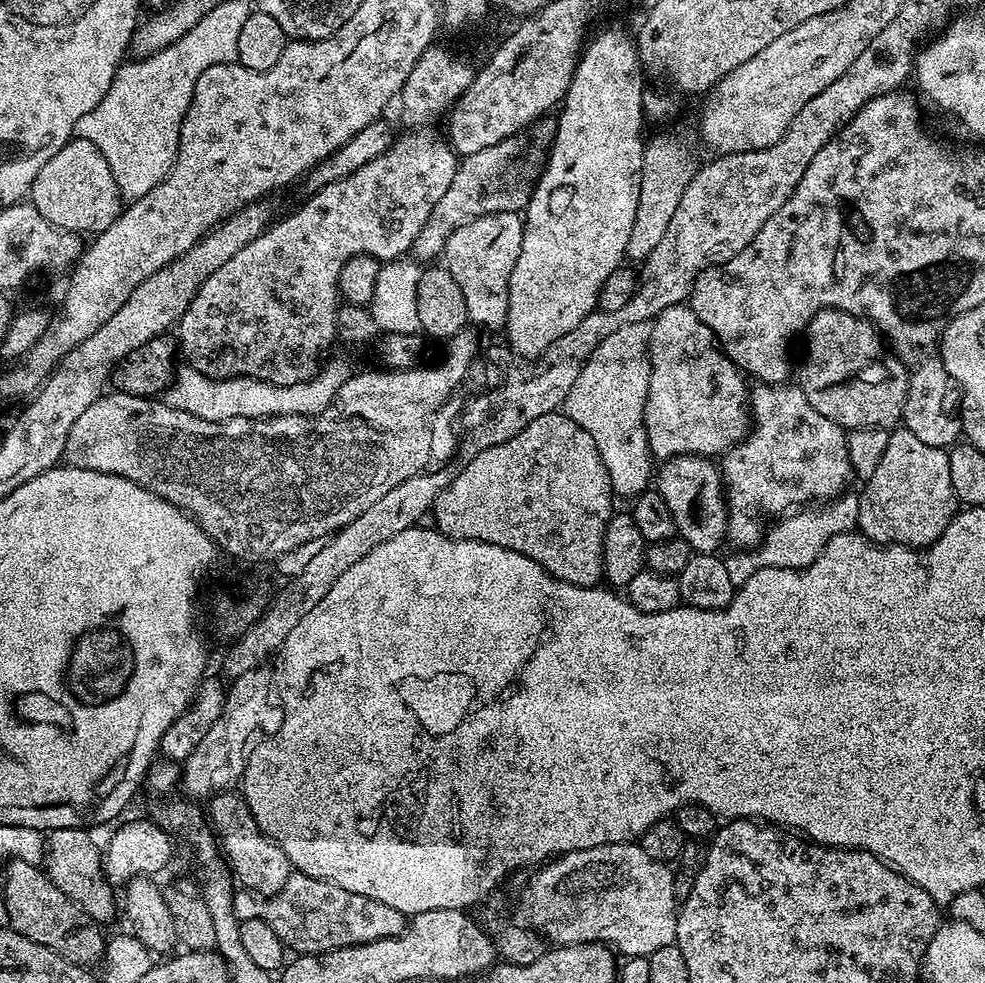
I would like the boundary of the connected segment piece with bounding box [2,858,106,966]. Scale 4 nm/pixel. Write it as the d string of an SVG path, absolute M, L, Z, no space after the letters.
M13 858L3 865L4 892L2 898L6 902L8 915L7 927L18 934L30 938L30 942L38 942L75 964L92 966L104 955L106 936L103 936L101 925L90 918L54 882L43 867L31 864L19 858Z

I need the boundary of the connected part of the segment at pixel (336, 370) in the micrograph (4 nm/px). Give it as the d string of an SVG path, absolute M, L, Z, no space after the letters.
M332 360L323 365L320 373L304 384L278 386L255 380L249 376L235 376L229 380L216 380L184 362L175 369L175 379L163 393L162 399L171 408L181 408L198 418L222 422L234 418L258 420L266 416L294 416L305 410L319 410L335 401L338 390L348 381L350 369L344 360Z

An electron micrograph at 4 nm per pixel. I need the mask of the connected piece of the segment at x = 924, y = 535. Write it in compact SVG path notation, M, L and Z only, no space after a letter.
M897 427L889 435L886 454L882 454L882 462L878 462L878 470L869 480L863 481L859 489L860 505L858 506L858 522L856 528L860 535L871 540L873 544L905 544L907 548L929 548L950 526L952 517L958 511L958 501L954 494L954 482L950 482L950 462L945 449L926 446L919 438L914 438L910 430Z

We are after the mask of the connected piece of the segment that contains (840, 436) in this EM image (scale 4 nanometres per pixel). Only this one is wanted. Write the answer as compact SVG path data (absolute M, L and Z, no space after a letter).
M785 382L757 383L755 387L750 392L750 431L723 453L718 464L720 474L724 477L724 491L728 502L726 540L736 550L755 548L760 543L766 531L764 519L767 516L779 518L797 506L831 500L849 487L848 479L853 479L854 476L852 455L848 452L848 432L830 422L830 418L822 418L822 414L818 414L818 410L810 406L806 394L799 386Z

